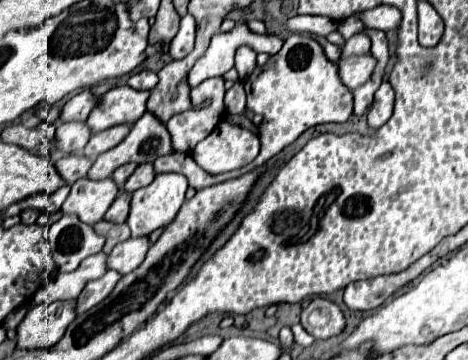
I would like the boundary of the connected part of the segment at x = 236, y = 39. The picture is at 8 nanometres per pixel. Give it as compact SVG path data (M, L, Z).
M243 21L227 33L213 35L207 53L189 71L189 83L191 83L191 87L195 87L209 77L219 77L219 75L227 73L235 65L237 49L243 45L251 47L257 53L273 53L273 51L277 53L283 43L284 41L280 37L257 35L255 31L249 29L247 21Z

